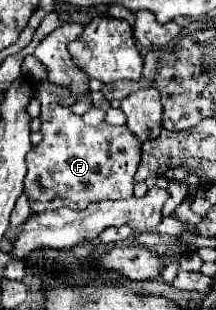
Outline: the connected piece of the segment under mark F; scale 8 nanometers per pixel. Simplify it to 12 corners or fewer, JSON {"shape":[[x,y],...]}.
{"shape":[[35,84],[43,140],[27,154],[33,212],[127,200],[141,144],[61,110]]}

